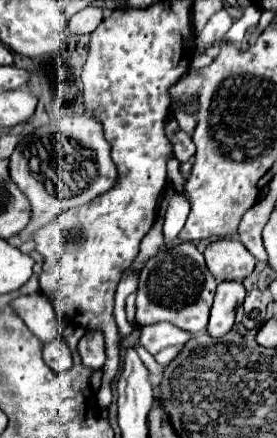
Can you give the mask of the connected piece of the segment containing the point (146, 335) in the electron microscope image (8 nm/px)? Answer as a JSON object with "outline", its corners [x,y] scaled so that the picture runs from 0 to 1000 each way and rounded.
{"outline":[[[560,737],[560,742],[523,742],[509,747],[509,788],[545,806],[574,806],[596,792],[617,788],[661,788],[682,779],[682,760],[661,751],[639,751],[617,737]]]}

